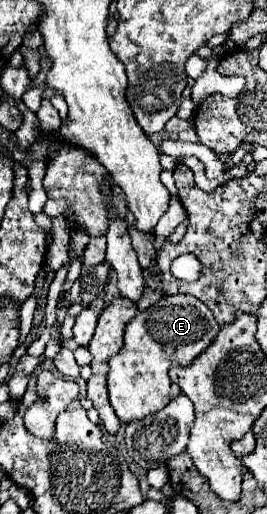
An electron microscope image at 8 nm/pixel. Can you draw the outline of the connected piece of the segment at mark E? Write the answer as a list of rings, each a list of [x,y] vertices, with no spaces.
[[[188,293],[162,297],[146,311],[140,311],[126,325],[124,347],[108,361],[108,393],[118,419],[124,423],[144,419],[170,403],[180,393],[180,387],[172,383],[168,369],[174,363],[186,365],[196,359],[210,345],[218,327],[212,311]]]

